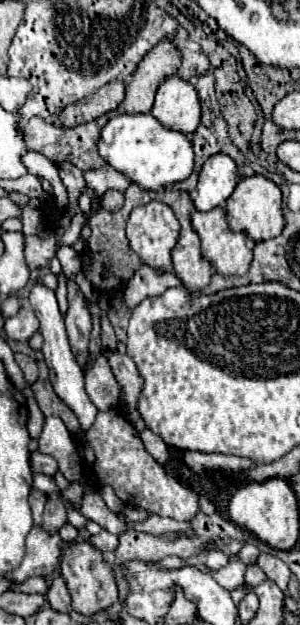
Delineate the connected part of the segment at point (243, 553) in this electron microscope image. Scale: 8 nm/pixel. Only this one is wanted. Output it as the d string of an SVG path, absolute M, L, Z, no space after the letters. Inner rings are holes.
M244 544L244 548L240 550L240 560L244 562L244 564L254 564L256 562L256 558L258 558L258 554L260 554L260 550L254 546L254 544Z

